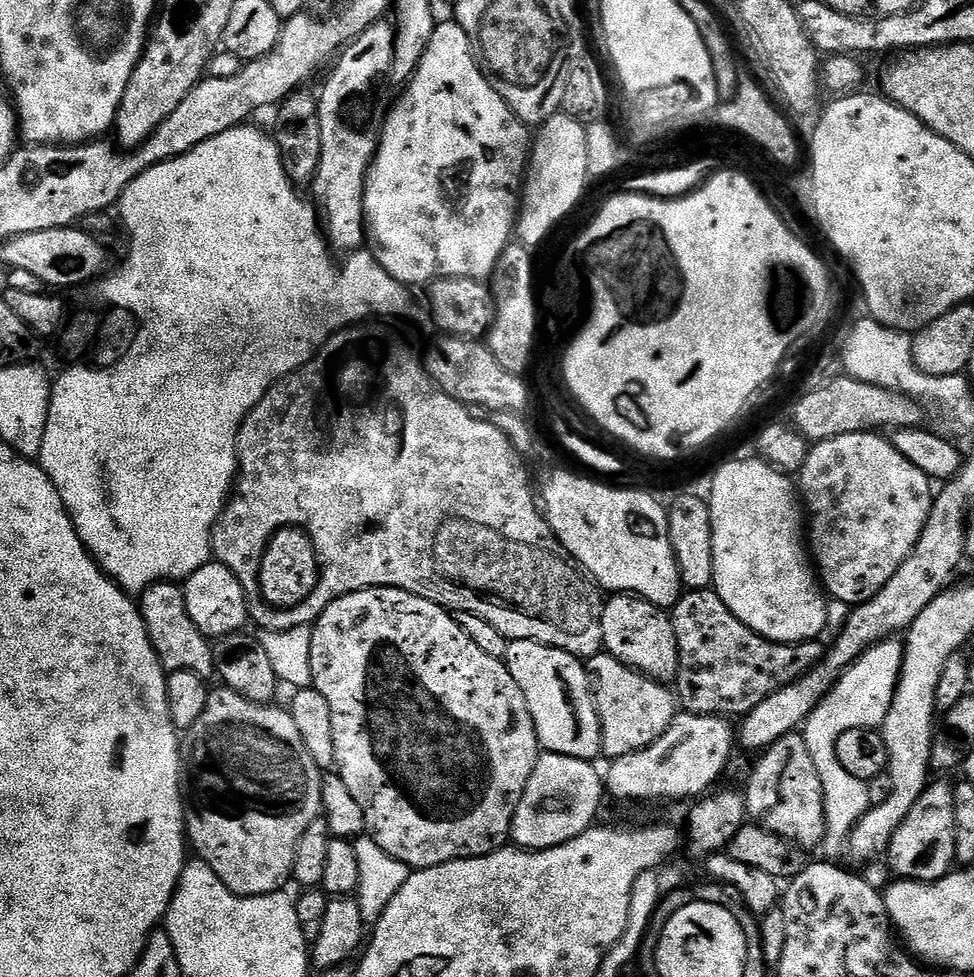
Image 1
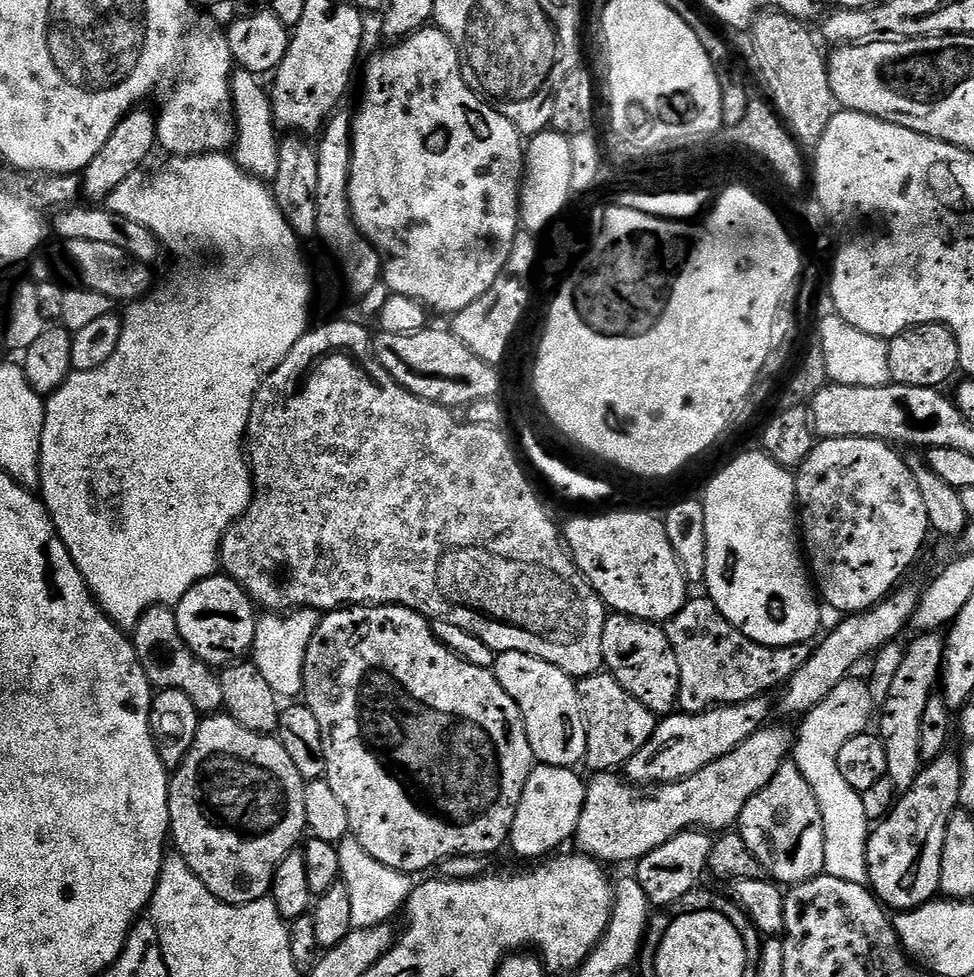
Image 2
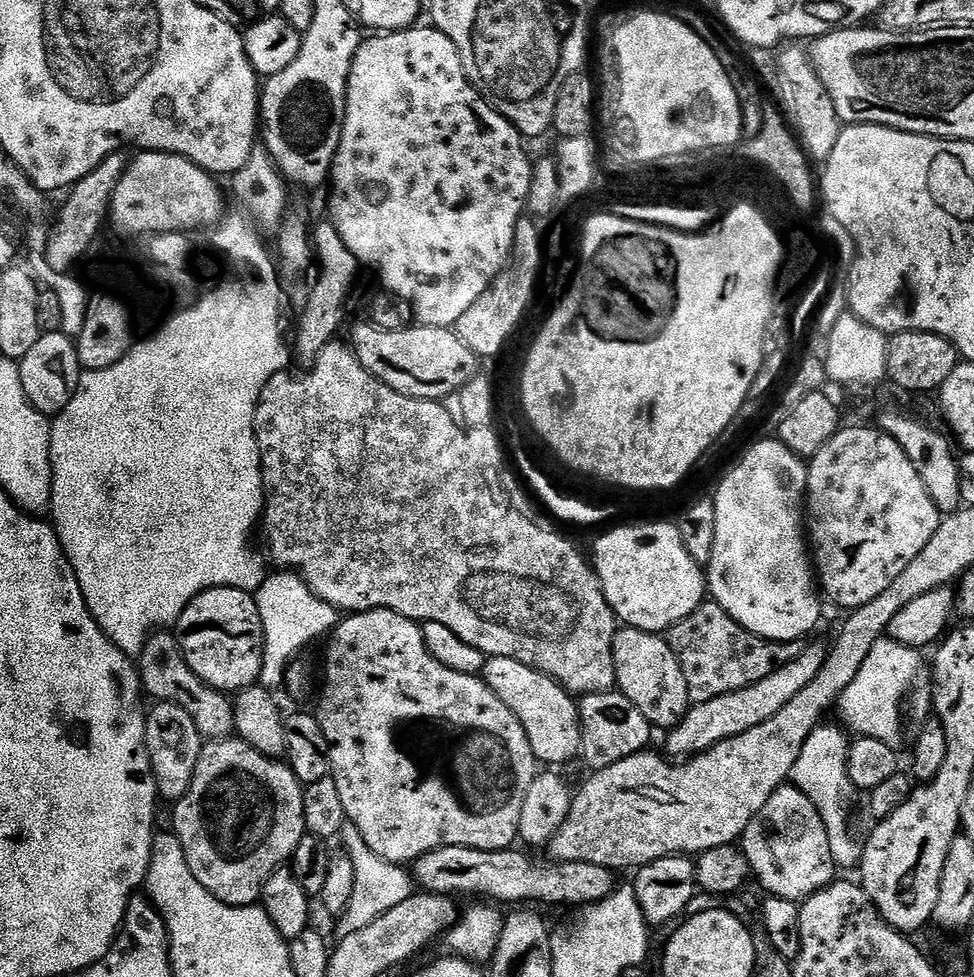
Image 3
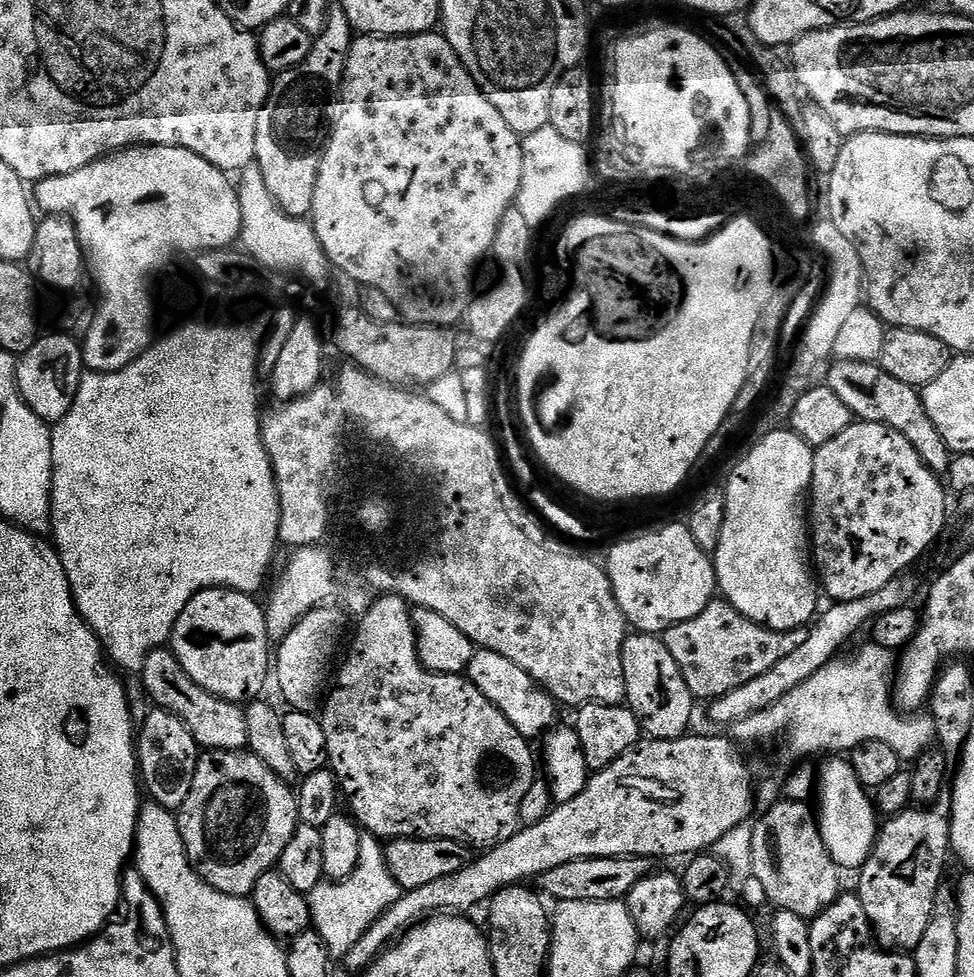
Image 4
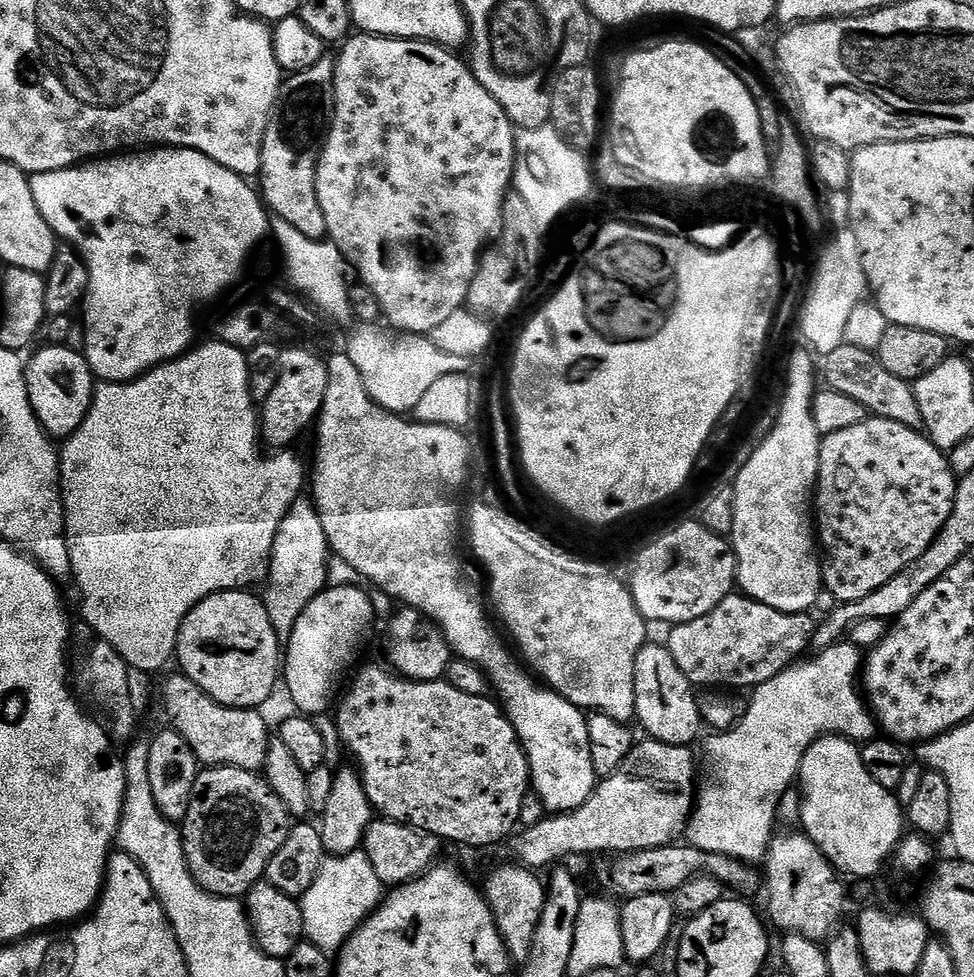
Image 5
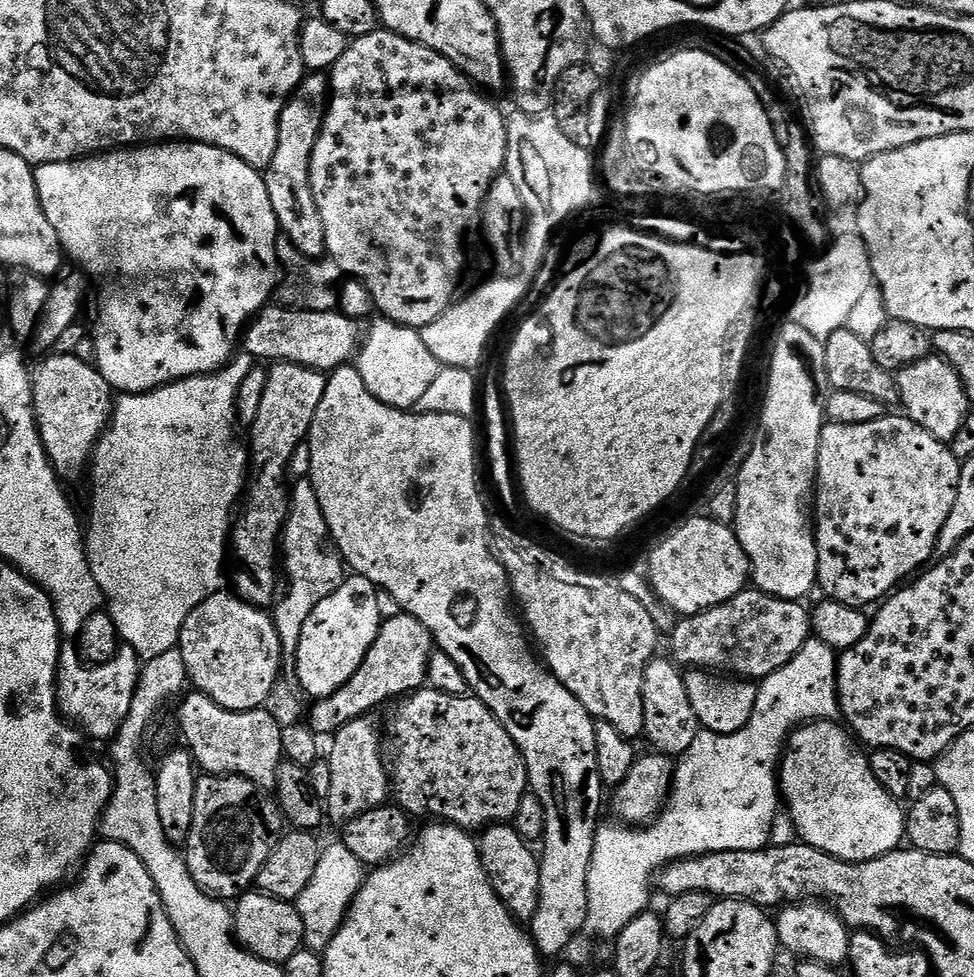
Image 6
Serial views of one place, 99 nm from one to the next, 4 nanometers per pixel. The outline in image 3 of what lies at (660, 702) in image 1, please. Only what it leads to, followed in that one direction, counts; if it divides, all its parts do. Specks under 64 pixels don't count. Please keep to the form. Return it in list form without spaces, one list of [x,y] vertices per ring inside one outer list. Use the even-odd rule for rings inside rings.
[[[590,692],[579,701],[580,710],[580,750],[579,759],[592,772],[601,772],[606,766],[614,766],[614,762],[622,762],[622,758],[630,758],[634,754],[645,751],[649,747],[648,739],[654,735],[654,729],[646,718],[642,718],[642,710],[630,702],[619,692]]]

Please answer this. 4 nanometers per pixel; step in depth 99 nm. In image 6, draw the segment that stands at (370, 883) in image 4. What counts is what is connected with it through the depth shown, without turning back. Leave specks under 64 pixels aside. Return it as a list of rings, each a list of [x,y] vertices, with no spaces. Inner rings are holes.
[[[336,842],[323,849],[318,858],[318,866],[314,870],[314,878],[306,885],[306,890],[294,901],[298,914],[302,918],[302,930],[304,931],[304,947],[312,952],[323,953],[330,946],[332,939],[338,934],[338,930],[344,925],[348,917],[350,906],[362,890],[366,879],[366,866],[342,842]]]

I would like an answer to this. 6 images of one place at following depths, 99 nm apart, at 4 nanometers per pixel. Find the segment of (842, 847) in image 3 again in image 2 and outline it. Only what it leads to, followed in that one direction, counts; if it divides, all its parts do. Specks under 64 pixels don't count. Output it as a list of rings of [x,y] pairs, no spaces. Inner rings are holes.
[[[857,678],[843,680],[818,706],[814,706],[799,721],[800,732],[794,736],[794,763],[798,770],[810,782],[814,790],[814,798],[818,798],[818,806],[822,810],[825,829],[833,833],[840,832],[845,828],[848,833],[844,836],[844,844],[854,855],[863,857],[866,852],[865,840],[870,832],[869,821],[864,819],[864,807],[859,798],[854,798],[850,782],[842,778],[842,770],[838,770],[838,754],[846,742],[850,742],[852,736],[865,731],[869,727],[868,719],[873,719],[874,697],[869,685],[864,684]],[[853,799],[853,800],[852,800]],[[844,820],[848,820],[844,824]],[[833,828],[833,829],[832,829]]]

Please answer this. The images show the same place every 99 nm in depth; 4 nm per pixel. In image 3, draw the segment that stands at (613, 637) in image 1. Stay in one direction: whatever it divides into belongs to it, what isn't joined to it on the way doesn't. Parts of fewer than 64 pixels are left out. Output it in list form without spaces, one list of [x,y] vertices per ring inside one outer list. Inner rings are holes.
[[[621,627],[612,642],[612,657],[616,688],[642,710],[642,718],[646,718],[653,729],[667,730],[682,722],[690,707],[686,674],[682,674],[682,666],[678,666],[678,658],[674,658],[674,650],[670,650],[663,635]]]

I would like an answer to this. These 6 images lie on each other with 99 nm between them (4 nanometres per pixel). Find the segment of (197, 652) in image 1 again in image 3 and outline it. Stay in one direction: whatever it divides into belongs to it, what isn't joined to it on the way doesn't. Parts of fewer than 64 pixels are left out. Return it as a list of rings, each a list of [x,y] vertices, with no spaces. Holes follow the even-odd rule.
[[[157,630],[148,637],[138,657],[138,671],[143,691],[148,692],[156,702],[171,702],[182,706],[190,718],[194,718],[194,726],[198,726],[201,737],[209,741],[222,740],[233,735],[234,722],[233,701],[225,693],[211,688],[186,662],[180,644],[175,635],[168,630]]]

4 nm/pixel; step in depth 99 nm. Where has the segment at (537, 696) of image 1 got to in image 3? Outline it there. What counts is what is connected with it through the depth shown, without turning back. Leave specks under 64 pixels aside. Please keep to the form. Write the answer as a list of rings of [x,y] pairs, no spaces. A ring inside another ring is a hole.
[[[487,657],[482,679],[490,686],[490,690],[494,690],[494,694],[498,694],[498,698],[502,698],[502,702],[506,702],[506,706],[510,706],[510,710],[514,710],[541,765],[556,766],[552,764],[564,764],[577,757],[580,750],[580,710],[573,693],[538,669],[514,658]]]

